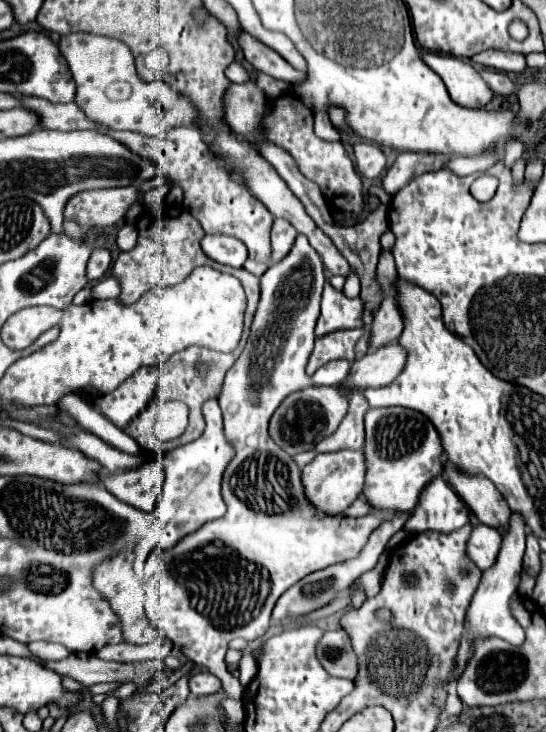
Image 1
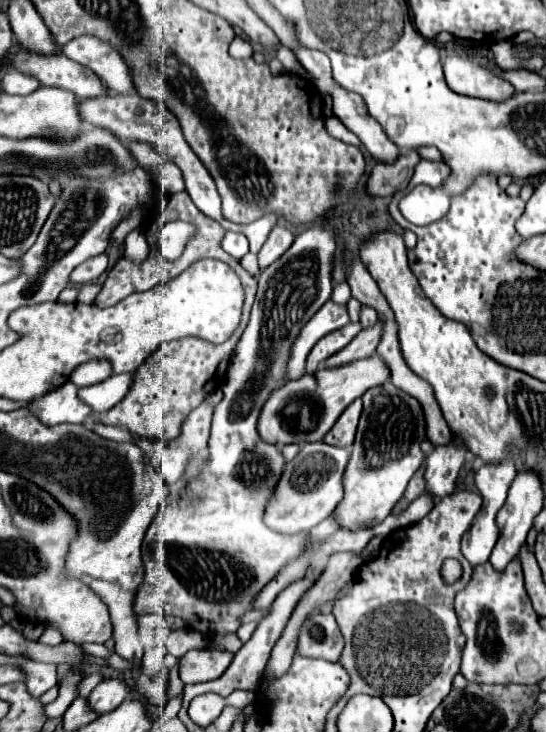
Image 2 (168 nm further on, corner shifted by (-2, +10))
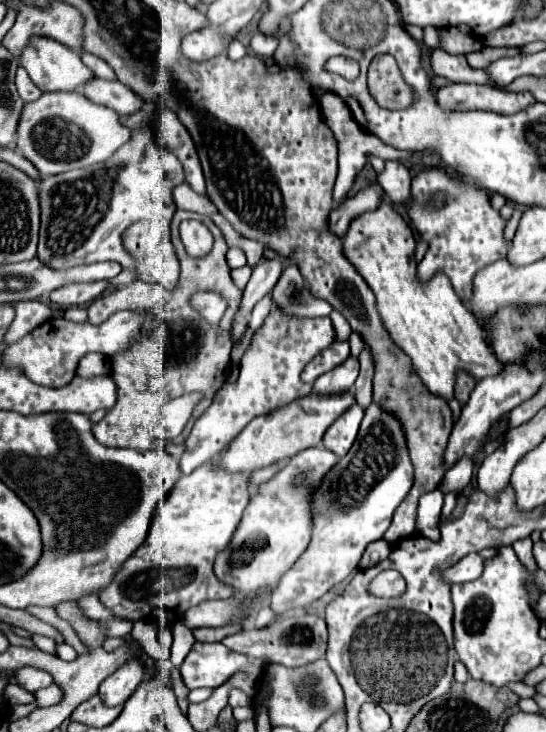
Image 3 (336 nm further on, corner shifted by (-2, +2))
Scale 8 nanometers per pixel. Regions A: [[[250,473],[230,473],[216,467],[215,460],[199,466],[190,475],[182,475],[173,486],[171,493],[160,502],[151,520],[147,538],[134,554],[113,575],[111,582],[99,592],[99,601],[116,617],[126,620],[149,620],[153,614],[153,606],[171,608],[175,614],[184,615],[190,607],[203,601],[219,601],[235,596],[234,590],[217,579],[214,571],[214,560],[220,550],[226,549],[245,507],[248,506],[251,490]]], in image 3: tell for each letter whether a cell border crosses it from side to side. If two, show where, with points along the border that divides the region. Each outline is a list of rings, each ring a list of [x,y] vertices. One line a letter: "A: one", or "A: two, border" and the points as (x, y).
A: one

